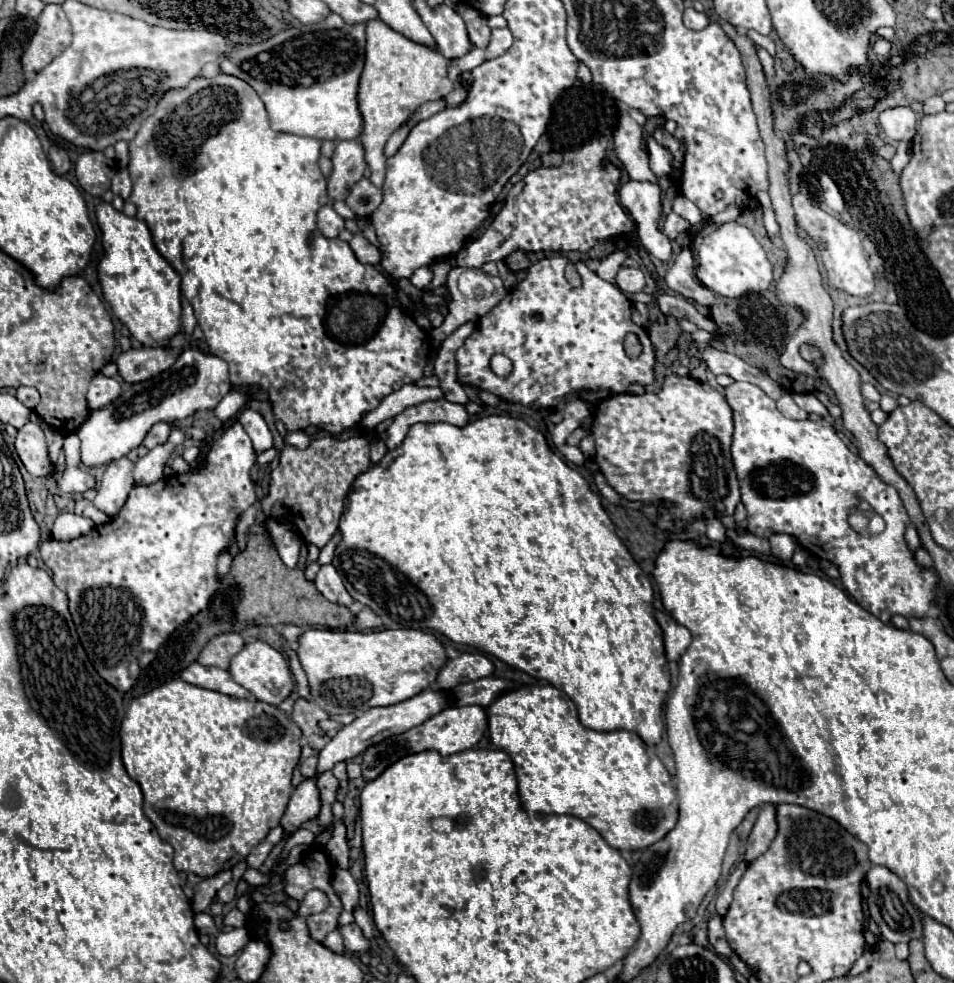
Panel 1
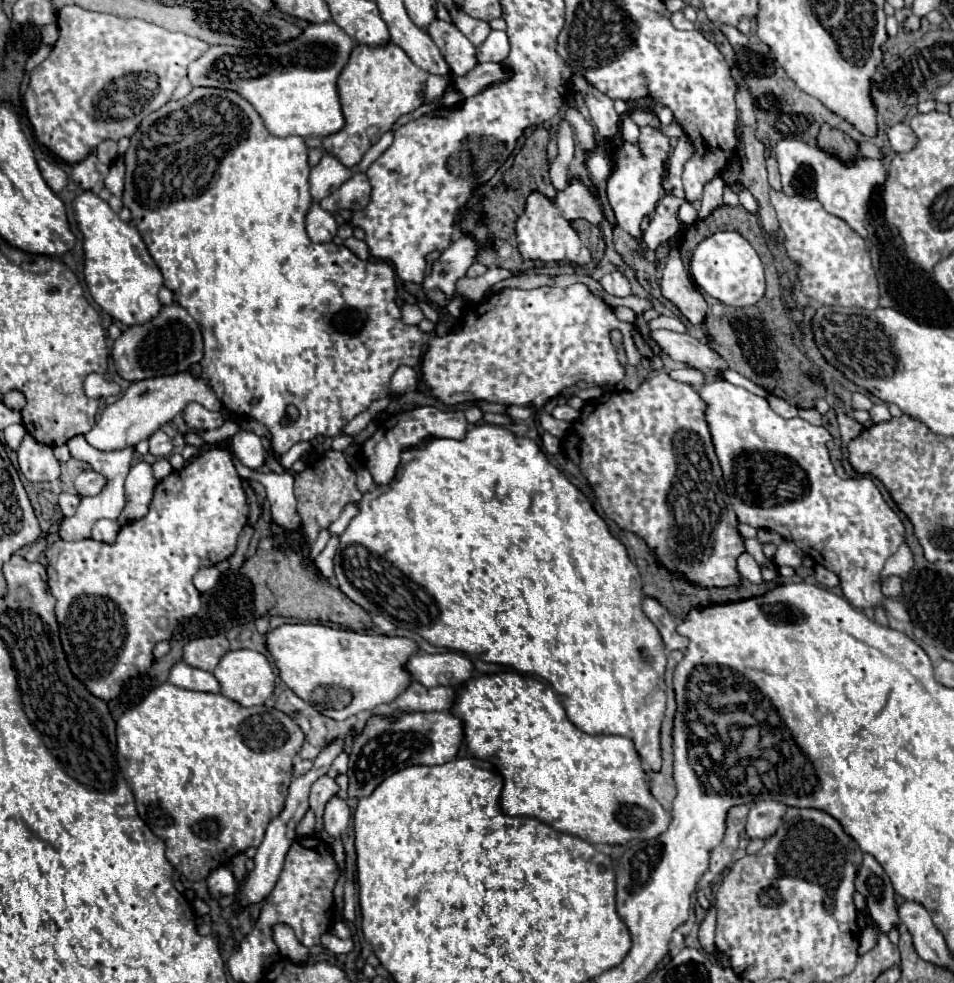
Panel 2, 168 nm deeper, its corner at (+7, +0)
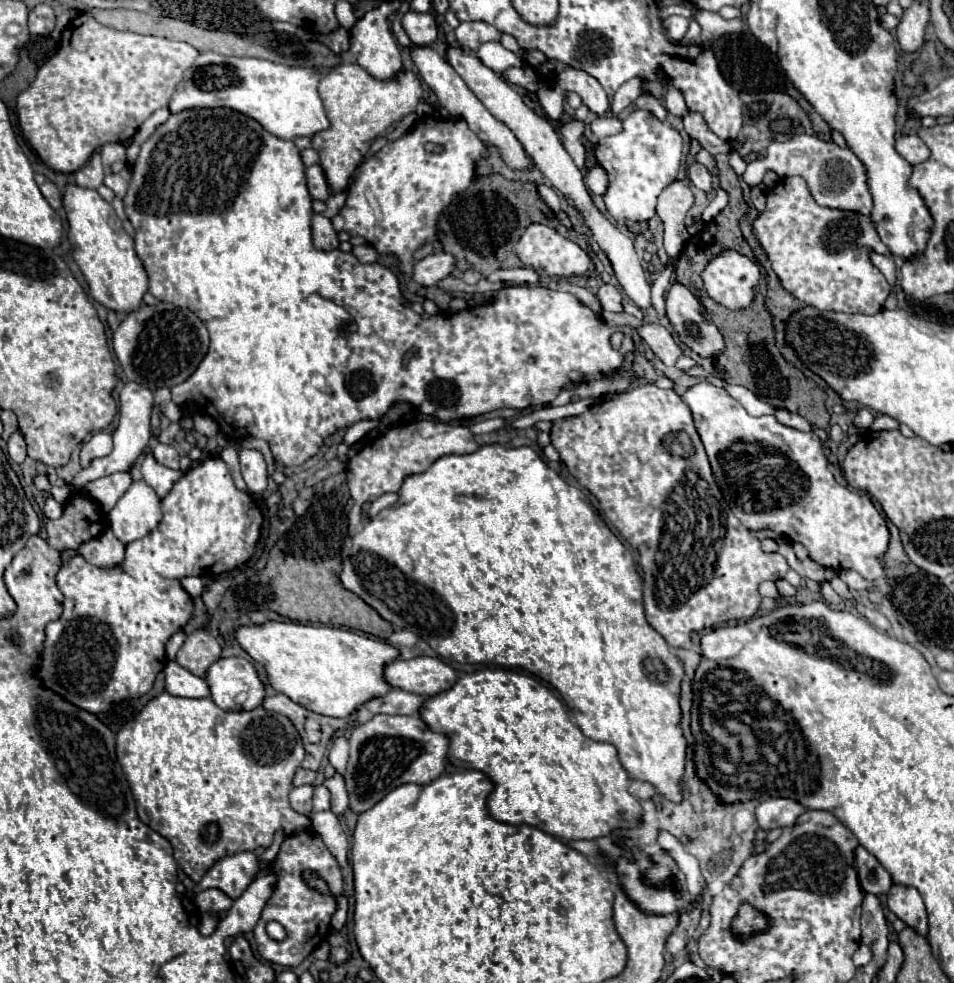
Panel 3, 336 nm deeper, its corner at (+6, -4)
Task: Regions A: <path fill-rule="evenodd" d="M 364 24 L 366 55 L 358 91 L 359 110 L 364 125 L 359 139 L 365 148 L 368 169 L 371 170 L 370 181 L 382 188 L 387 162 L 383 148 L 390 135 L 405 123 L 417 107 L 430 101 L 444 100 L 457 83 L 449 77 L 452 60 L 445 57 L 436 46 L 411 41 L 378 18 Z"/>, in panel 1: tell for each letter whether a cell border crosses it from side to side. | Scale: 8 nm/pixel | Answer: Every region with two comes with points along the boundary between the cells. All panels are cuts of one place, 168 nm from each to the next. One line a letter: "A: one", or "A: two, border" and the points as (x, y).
A: one

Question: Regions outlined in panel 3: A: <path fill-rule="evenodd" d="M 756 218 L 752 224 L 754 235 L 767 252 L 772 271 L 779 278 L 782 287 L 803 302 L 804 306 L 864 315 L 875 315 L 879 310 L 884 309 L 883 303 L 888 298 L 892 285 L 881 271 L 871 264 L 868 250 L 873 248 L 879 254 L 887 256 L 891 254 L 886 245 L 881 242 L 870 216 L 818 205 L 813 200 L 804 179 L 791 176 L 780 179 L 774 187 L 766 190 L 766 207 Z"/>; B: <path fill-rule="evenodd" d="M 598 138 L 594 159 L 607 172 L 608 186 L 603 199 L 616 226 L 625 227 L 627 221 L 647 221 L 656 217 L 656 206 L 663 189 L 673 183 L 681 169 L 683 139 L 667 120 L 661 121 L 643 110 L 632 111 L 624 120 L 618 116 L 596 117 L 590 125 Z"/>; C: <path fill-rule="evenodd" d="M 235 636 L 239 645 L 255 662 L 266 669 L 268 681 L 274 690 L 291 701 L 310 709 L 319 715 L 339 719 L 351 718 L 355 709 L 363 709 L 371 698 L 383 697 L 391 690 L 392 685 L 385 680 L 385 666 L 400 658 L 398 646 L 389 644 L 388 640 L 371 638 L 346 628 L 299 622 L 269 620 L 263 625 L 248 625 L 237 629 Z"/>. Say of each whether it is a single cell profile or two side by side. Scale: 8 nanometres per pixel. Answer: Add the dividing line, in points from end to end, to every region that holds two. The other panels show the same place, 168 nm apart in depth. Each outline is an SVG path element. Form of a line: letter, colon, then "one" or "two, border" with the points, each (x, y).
A: one
B: two, border (622, 120), (622, 129), (619, 132), (598, 138)
C: one

